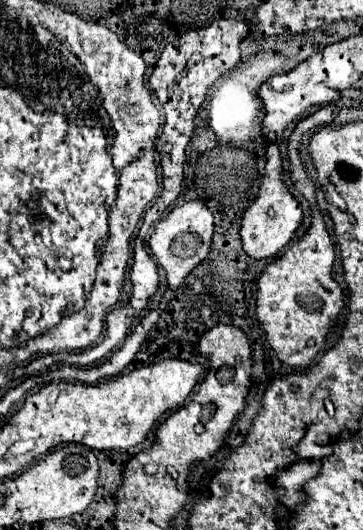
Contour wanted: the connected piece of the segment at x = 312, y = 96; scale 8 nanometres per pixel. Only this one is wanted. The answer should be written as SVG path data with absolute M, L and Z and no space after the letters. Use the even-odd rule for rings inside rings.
M321 52L313 54L311 58L307 58L305 62L301 62L291 72L285 72L285 74L279 74L279 76L271 76L259 88L259 98L265 102L263 130L285 132L293 122L299 120L299 116L305 116L313 108L337 102L341 98L341 92L329 88L327 82L325 82L325 76L319 70L321 70Z

